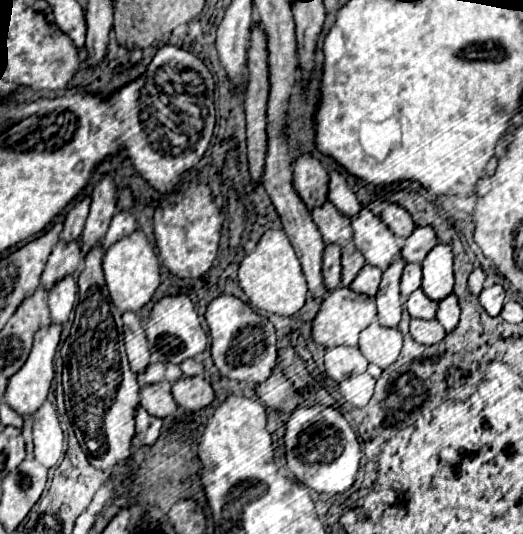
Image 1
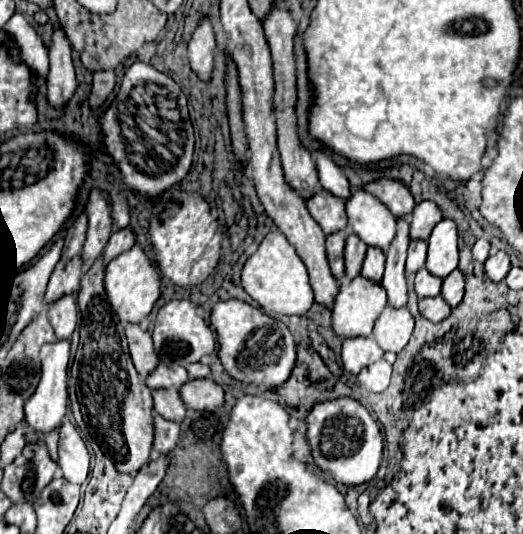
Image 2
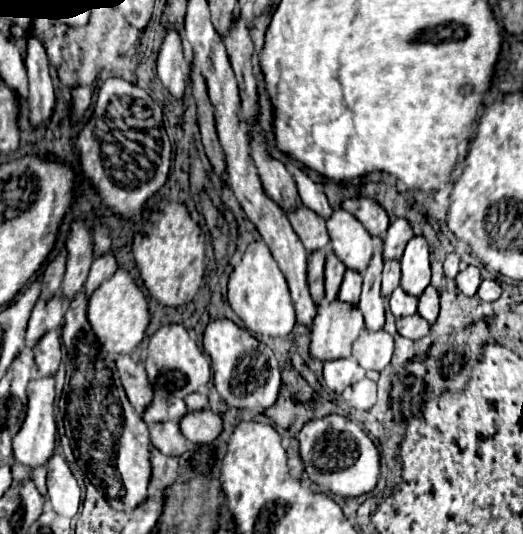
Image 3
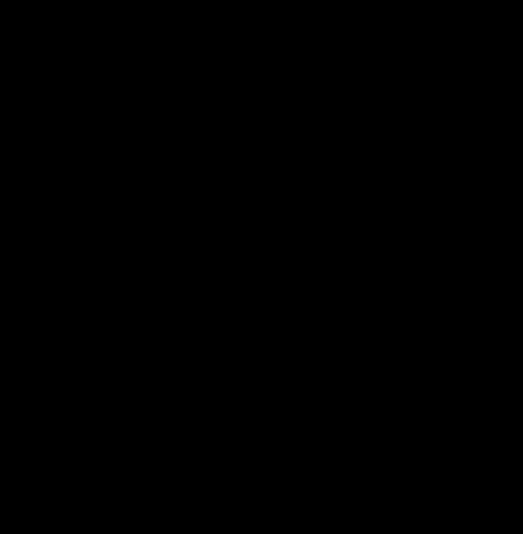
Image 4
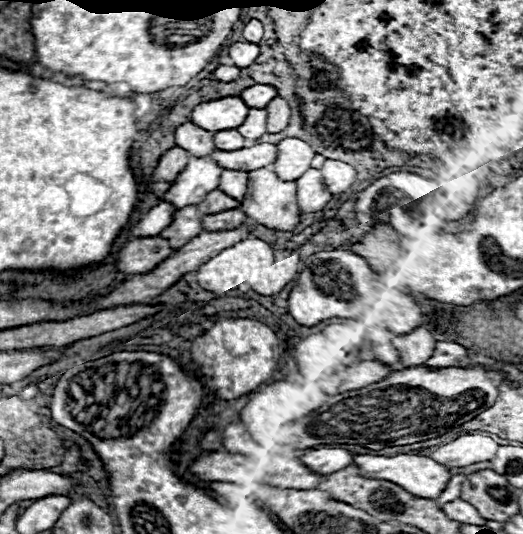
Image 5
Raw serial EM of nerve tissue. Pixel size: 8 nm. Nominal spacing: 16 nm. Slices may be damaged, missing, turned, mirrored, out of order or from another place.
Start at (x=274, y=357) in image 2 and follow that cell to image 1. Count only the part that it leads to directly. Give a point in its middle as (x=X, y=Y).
(x=244, y=348)

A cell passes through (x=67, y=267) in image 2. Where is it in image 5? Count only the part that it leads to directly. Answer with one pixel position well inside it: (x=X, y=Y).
(x=289, y=472)

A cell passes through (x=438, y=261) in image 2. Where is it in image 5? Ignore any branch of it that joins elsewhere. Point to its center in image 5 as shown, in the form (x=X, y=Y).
(x=225, y=113)

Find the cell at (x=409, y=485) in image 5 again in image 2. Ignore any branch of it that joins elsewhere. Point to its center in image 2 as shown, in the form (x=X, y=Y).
(x=44, y=411)

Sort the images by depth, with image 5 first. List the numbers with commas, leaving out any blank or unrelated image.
5, 1, 3, 2

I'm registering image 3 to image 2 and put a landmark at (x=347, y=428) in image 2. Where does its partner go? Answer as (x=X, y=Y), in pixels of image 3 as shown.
(x=339, y=442)

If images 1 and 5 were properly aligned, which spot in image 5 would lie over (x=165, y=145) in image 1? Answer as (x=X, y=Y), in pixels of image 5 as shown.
(x=152, y=402)

